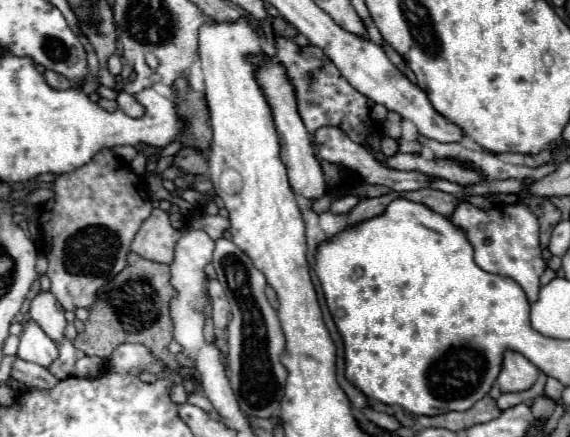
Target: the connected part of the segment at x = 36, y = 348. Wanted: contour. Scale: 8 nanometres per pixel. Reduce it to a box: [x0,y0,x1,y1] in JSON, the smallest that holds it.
[17,321,59,367]

